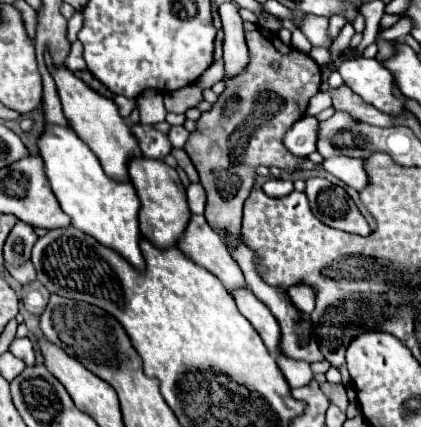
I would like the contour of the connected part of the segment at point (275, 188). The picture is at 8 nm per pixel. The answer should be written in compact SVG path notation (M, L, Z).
M271 178L263 184L263 190L267 196L279 198L279 196L287 196L289 192L293 192L293 182L291 180L279 180L279 178Z

